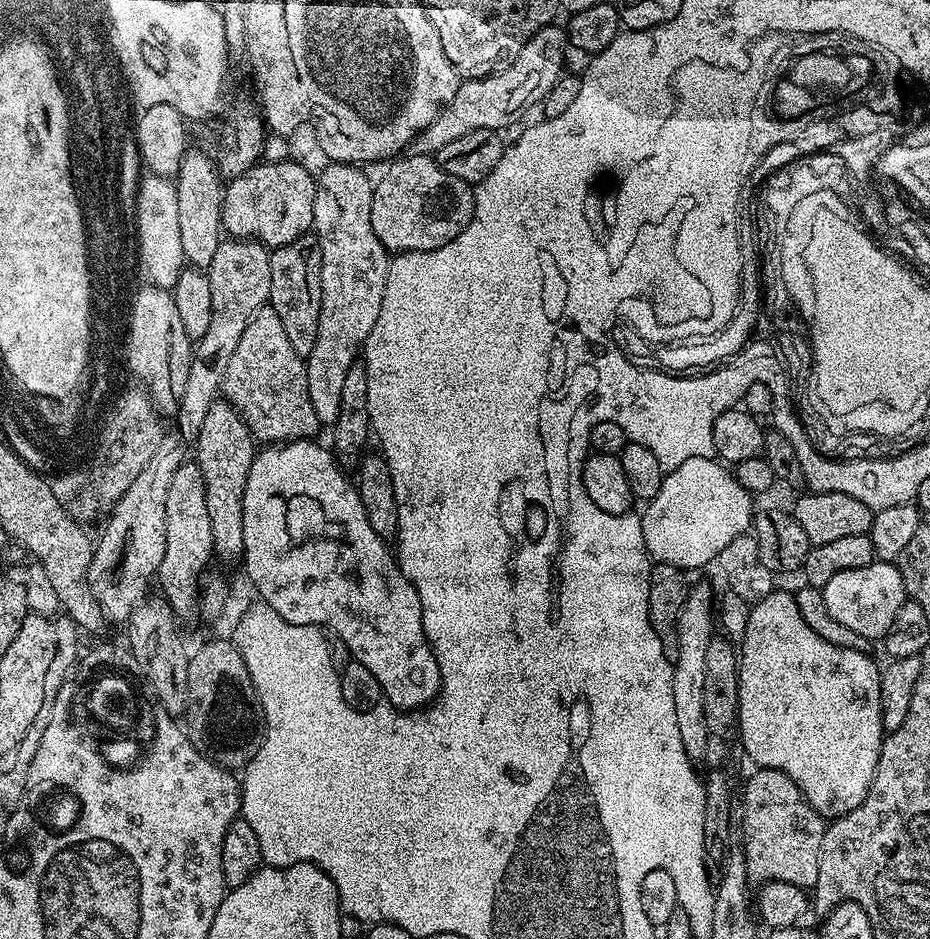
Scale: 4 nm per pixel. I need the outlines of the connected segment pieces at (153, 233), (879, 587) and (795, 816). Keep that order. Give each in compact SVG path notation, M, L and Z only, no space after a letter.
M145 175L137 194L136 243L138 264L149 285L172 290L186 268L182 254L182 237L178 226L178 194L176 185L167 176Z
M873 562L858 566L858 570L842 570L842 574L834 574L834 578L826 582L822 591L830 618L835 618L842 622L842 626L854 630L854 634L862 634L873 642L888 633L890 622L894 622L898 615L898 606L902 606L906 599L902 574L892 562Z
M756 768L753 776L744 784L744 813L739 813L738 828L744 831L742 843L744 845L744 857L746 858L746 870L749 877L757 882L784 880L786 883L799 885L802 880L813 875L818 866L818 854L822 846L825 817L814 811L806 802L802 790L782 774L782 770L770 770L769 768Z

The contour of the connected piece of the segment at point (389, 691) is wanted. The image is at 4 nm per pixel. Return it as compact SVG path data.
M315 439L289 440L277 443L275 446L264 446L257 451L254 462L250 466L250 474L246 478L246 494L242 498L242 538L244 539L244 555L242 565L248 571L248 580L256 587L256 592L261 601L269 604L286 622L294 622L298 626L315 624L325 629L332 629L342 638L349 648L351 659L357 660L374 678L378 678L378 686L383 699L397 710L419 710L428 707L440 694L440 671L438 662L432 653L430 642L426 638L426 630L422 620L422 602L418 592L402 574L400 563L396 560L389 541L383 540L374 534L374 526L370 526L370 518L366 518L366 510L362 506L359 487L348 481L348 476L343 472L341 461L327 447L316 444Z

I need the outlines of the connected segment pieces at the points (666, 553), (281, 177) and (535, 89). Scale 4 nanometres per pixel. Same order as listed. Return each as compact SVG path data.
M686 458L682 466L665 475L656 497L643 505L640 521L646 550L656 564L669 564L681 570L700 568L711 560L713 563L734 538L753 527L752 503L752 493L738 483L719 459Z
M294 160L258 162L246 174L227 183L221 224L227 235L255 240L275 250L311 231L317 181L314 174Z
M559 23L547 24L538 34L518 50L518 54L499 72L492 72L489 76L474 78L473 80L461 79L454 98L440 111L438 118L426 126L415 136L410 145L413 156L435 157L446 142L454 142L454 138L462 138L462 134L482 130L483 128L494 128L504 130L507 124L512 124L520 116L523 108L531 104L539 105L544 95L558 82L564 68L564 48L569 47L568 37Z

